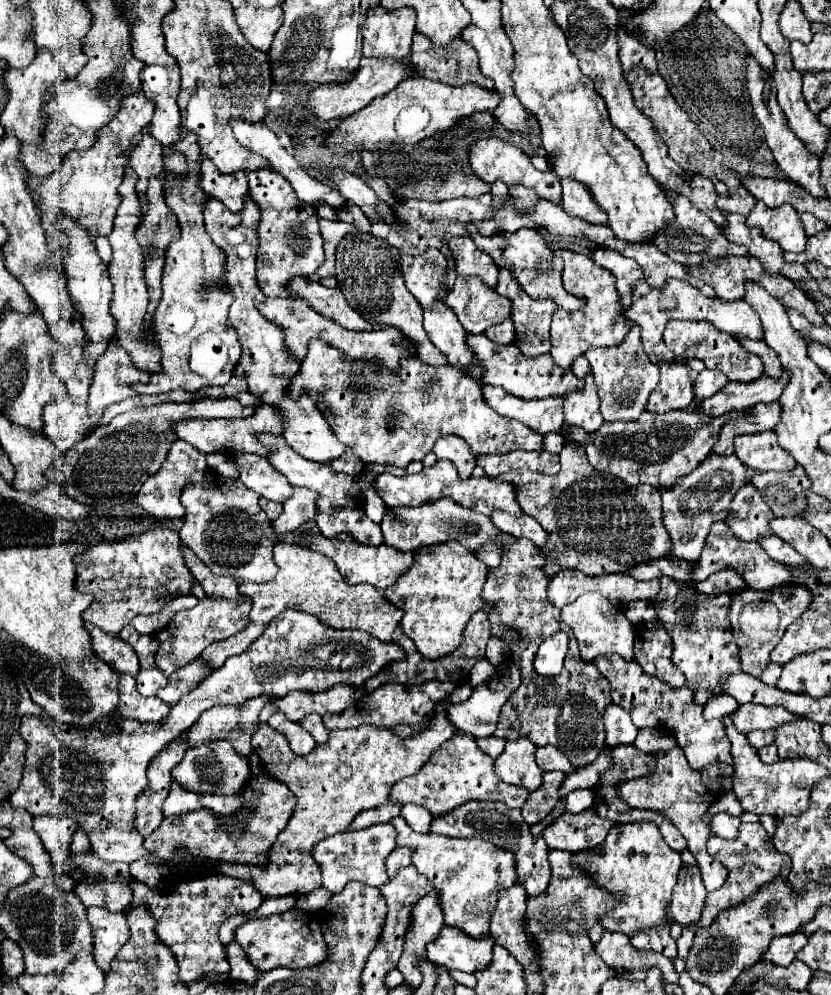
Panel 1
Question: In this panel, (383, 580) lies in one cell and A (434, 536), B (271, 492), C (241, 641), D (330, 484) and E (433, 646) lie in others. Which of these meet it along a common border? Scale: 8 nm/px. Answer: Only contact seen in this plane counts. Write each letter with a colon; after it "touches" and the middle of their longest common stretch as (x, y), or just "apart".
A: touches (398, 549)
B: apart
C: touches (338, 569)
D: apart
E: touches (402, 574)

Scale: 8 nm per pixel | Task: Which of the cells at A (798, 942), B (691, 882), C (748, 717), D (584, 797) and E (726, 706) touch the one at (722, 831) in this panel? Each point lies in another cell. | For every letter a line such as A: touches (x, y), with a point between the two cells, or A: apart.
A: apart
B: apart
C: apart
D: apart
E: apart

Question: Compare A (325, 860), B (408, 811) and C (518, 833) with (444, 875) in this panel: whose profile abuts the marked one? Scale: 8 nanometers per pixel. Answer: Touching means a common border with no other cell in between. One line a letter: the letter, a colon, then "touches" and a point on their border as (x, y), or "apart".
A: touches (396, 831)
B: touches (411, 827)
C: touches (488, 841)

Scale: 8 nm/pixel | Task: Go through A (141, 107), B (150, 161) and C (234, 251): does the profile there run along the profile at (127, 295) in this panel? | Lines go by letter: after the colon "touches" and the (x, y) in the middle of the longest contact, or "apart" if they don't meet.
A: touches (121, 198)
B: touches (135, 187)
C: apart

